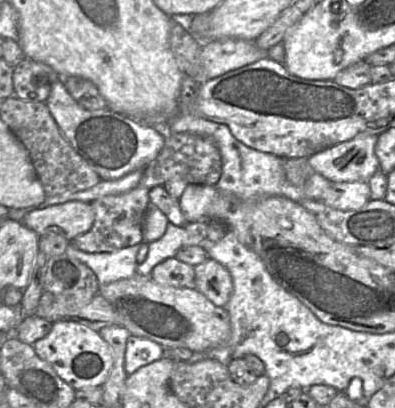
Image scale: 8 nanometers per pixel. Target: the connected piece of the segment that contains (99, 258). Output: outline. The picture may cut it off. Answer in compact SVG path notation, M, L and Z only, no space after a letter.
M70 243L65 254L78 259L92 269L99 285L102 286L135 275L138 266L136 256L141 244L125 247L115 252L87 253Z

